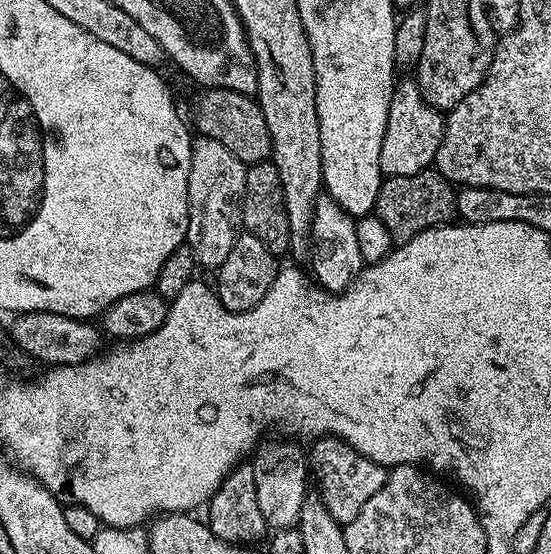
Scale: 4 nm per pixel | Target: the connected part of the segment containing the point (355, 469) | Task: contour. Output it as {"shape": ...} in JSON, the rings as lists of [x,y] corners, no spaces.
{"shape":[[[317,438],[311,446],[310,474],[314,479],[315,489],[316,486],[320,489],[317,490],[318,497],[322,504],[326,504],[326,512],[330,512],[330,516],[334,516],[334,520],[338,520],[341,526],[350,524],[350,520],[354,520],[354,516],[362,512],[366,500],[370,500],[370,496],[374,496],[374,492],[382,488],[388,470],[374,460],[362,456],[362,452],[350,448],[350,444],[340,438]]]}

